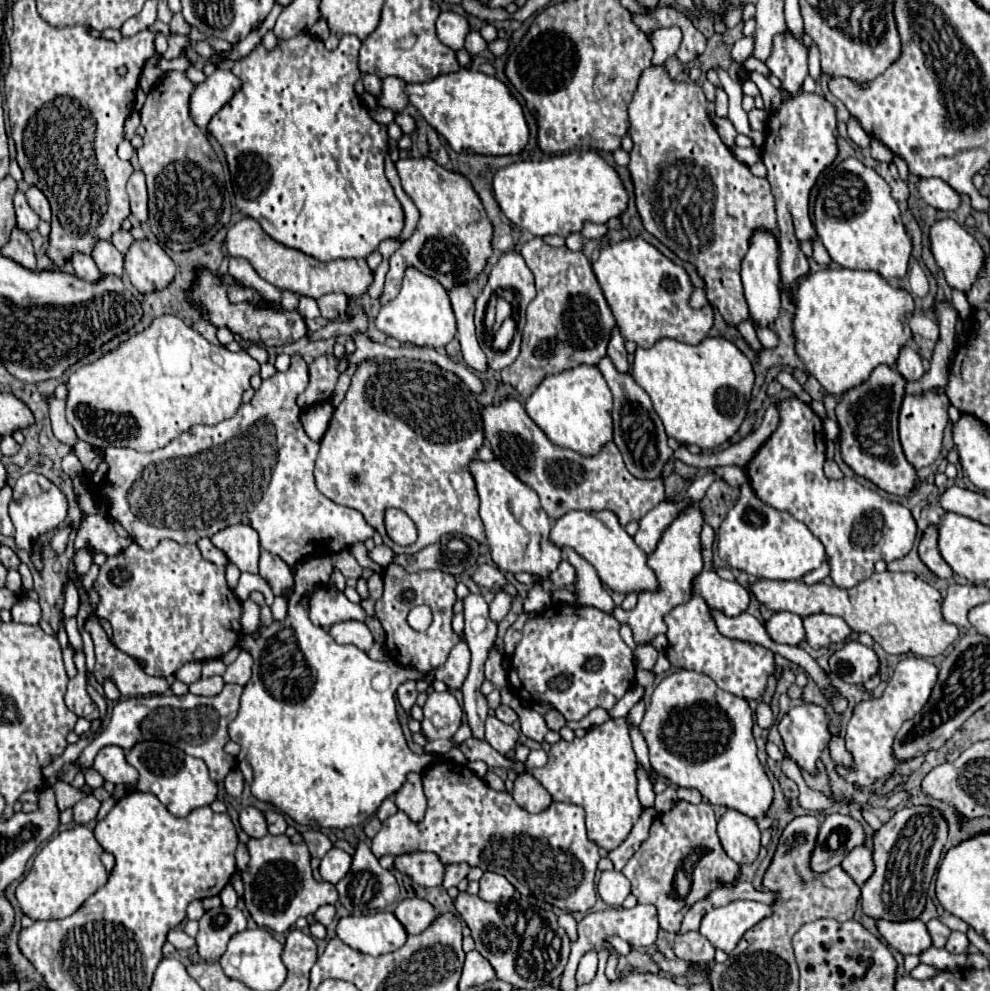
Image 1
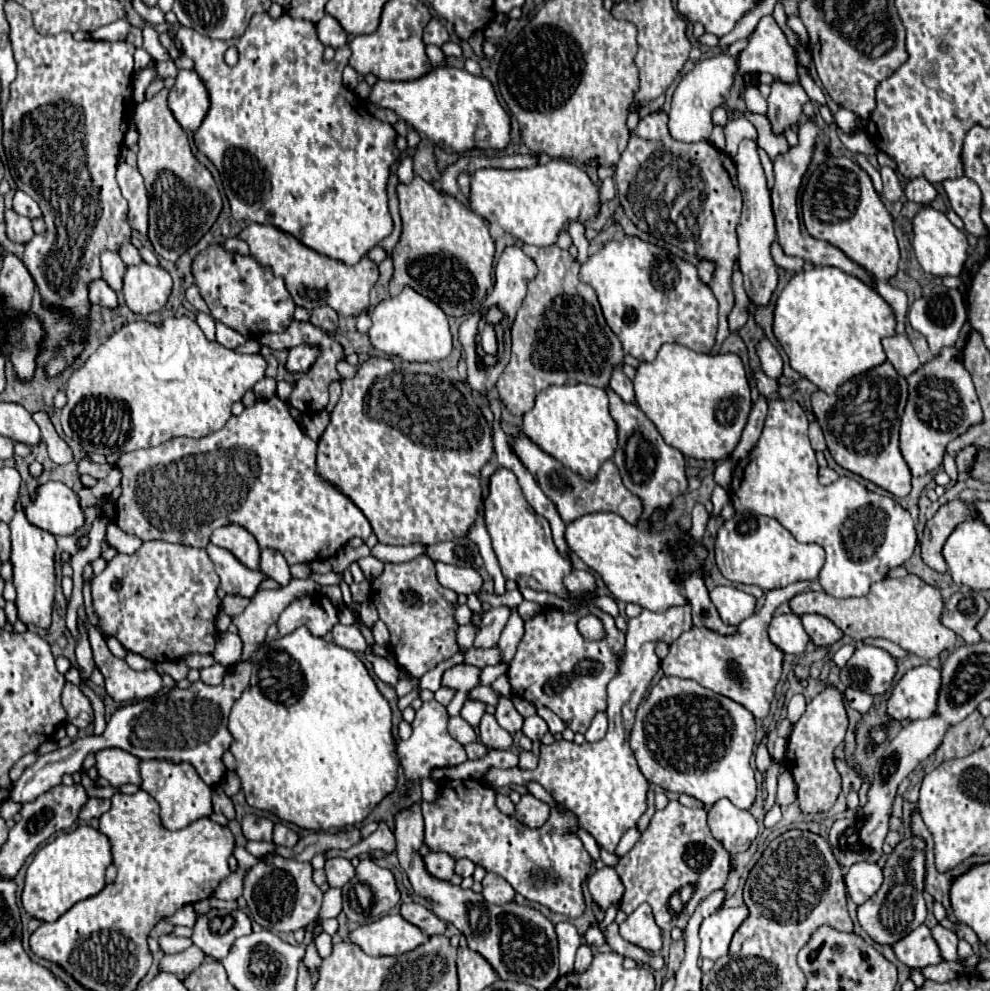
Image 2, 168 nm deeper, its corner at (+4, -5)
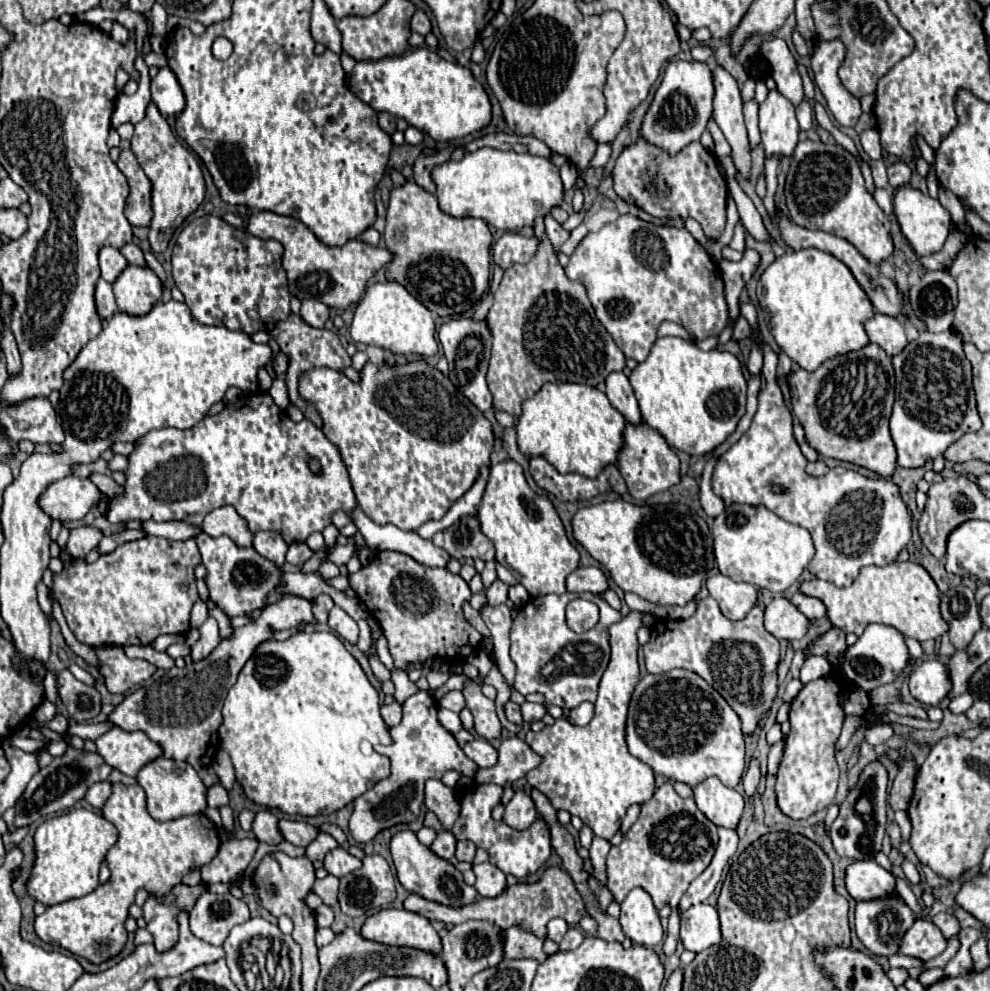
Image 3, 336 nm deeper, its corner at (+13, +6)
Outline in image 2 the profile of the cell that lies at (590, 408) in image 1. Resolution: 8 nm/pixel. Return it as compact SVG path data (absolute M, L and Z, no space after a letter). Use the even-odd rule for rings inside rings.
M549 386L537 396L535 406L523 416L521 430L543 452L557 458L583 480L595 480L601 464L615 454L617 424L609 414L607 392L595 386Z

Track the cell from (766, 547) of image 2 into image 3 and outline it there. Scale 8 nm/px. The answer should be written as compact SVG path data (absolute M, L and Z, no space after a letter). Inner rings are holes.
M730 505L714 519L714 555L722 575L734 581L746 581L772 593L788 589L814 557L812 537L806 529L790 525L766 507Z

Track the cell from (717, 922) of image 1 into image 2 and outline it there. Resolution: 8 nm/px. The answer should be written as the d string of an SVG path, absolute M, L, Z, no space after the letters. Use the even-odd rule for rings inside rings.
M719 908L715 914L703 920L699 938L701 938L701 958L717 960L727 954L733 932L747 918L747 908Z

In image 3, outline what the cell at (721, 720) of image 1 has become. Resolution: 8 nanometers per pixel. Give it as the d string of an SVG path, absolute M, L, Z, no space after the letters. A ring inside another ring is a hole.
M672 669L660 675L648 673L638 681L628 709L626 743L630 753L654 773L670 781L682 781L690 787L696 787L708 777L718 777L726 787L734 789L744 773L744 735L740 717L712 685L688 669Z

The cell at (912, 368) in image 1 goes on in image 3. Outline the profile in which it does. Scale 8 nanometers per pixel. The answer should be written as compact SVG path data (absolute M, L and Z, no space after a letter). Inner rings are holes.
M876 311L874 317L864 323L864 329L870 337L870 343L880 345L890 357L898 355L908 345L906 335L904 335L904 327L896 317Z

